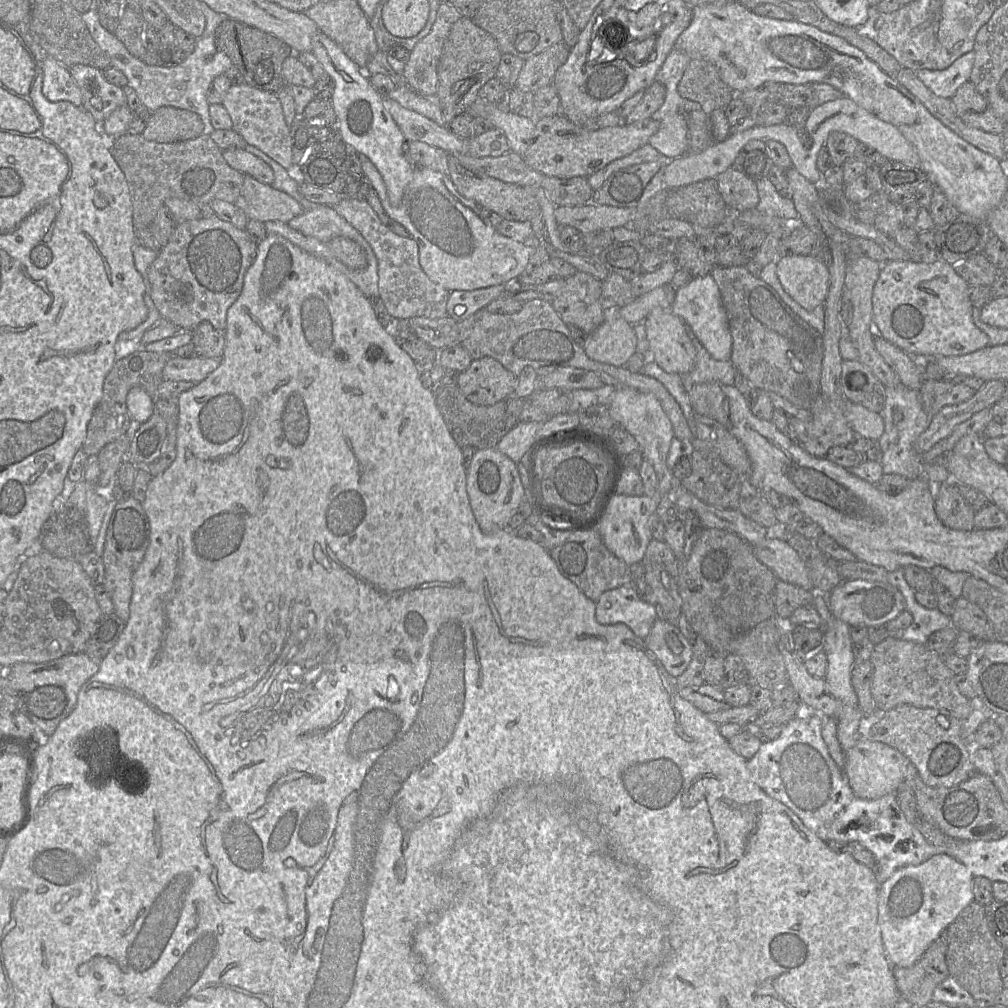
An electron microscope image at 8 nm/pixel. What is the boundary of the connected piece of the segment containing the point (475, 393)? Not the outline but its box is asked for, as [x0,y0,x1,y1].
[457,357,518,406]

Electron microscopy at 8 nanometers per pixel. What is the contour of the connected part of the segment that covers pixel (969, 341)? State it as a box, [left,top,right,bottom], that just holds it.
[872,259,989,359]

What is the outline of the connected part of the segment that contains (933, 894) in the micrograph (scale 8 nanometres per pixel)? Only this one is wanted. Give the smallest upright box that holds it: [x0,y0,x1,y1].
[878,854,974,967]

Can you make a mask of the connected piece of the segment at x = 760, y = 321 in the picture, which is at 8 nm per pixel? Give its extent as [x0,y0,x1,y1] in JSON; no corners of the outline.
[711,266,824,410]

